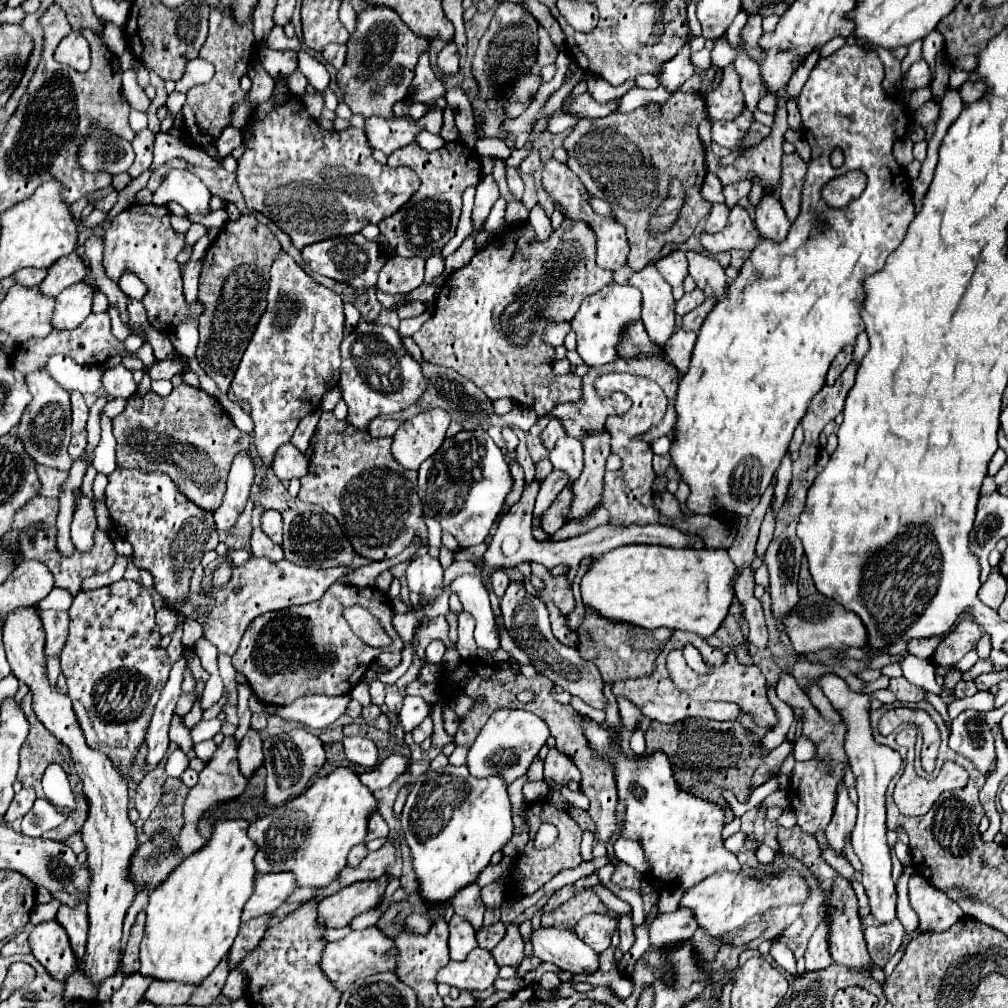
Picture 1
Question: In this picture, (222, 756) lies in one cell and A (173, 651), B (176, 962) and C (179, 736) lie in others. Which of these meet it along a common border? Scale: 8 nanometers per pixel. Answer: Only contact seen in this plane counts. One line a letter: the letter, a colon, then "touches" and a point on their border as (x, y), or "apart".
A: apart
B: touches (198, 849)
C: apart

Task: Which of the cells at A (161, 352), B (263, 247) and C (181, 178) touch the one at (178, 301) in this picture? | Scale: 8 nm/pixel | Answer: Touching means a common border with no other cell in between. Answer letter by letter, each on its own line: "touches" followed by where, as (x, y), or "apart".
A: touches (158, 328)
B: touches (201, 307)
C: touches (159, 204)

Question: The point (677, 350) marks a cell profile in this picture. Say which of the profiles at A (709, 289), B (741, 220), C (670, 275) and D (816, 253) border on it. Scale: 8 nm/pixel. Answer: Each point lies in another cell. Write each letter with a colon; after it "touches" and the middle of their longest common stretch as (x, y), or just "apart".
A: apart
B: apart
C: apart
D: touches (690, 355)

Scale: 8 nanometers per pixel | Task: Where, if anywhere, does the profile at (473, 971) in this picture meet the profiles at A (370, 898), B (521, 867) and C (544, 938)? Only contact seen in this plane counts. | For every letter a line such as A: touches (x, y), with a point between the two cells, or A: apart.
A: apart
B: apart
C: apart

